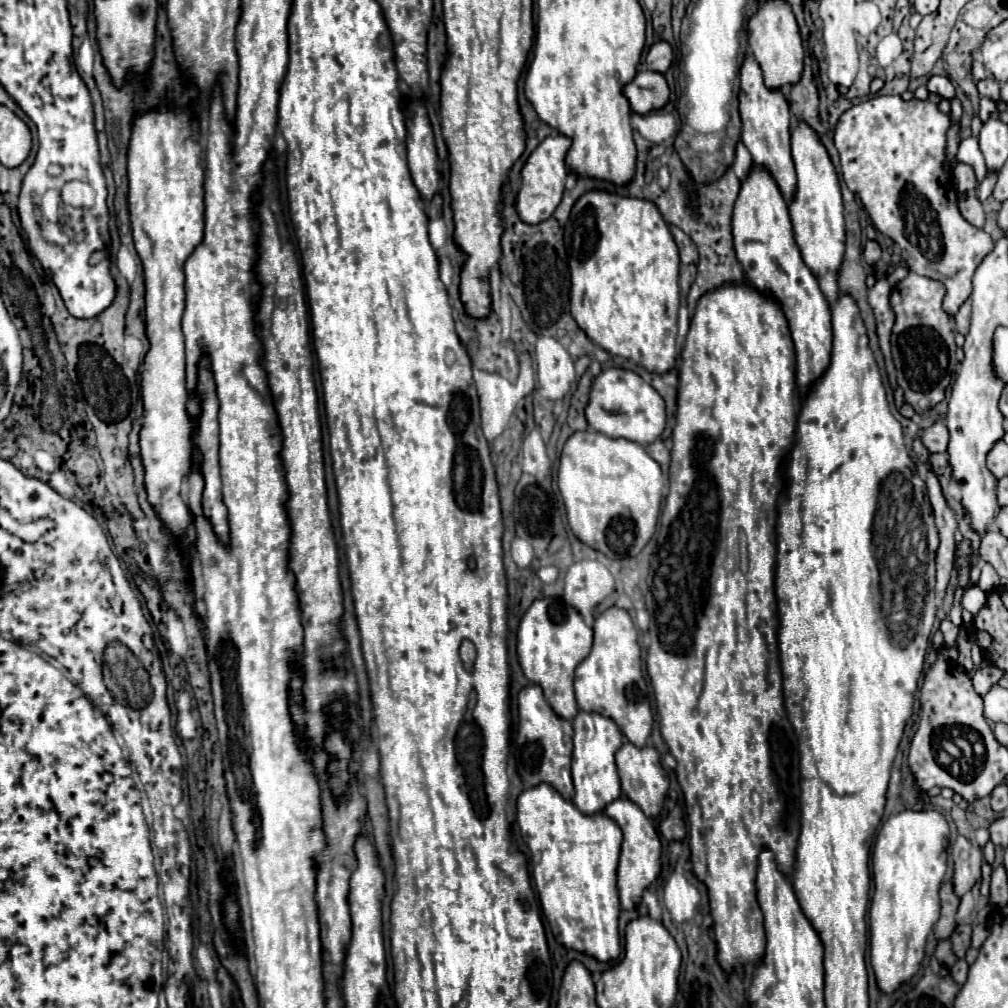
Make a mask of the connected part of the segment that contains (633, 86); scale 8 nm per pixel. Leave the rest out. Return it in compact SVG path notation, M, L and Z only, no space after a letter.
M644 70L644 72L638 72L636 78L624 86L624 96L628 98L636 114L648 114L668 104L670 88L662 74Z

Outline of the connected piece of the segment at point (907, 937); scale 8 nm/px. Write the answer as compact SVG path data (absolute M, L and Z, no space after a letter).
M904 810L896 816L890 816L882 830L878 832L872 856L874 870L874 896L870 904L870 964L876 976L880 992L892 994L904 982L918 974L924 960L926 940L940 916L940 898L938 890L946 874L946 848L948 848L948 824L944 816L936 810Z

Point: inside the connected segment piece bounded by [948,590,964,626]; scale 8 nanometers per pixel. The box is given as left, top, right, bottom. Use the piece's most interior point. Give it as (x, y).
(954, 616)

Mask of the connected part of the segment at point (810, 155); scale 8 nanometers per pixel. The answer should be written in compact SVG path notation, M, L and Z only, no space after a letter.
M800 122L792 132L792 160L798 176L798 192L796 198L788 204L788 208L802 260L814 276L822 276L828 270L838 272L838 268L842 266L842 252L846 240L840 184L836 170L828 158L828 152L818 140L818 134L804 122Z

